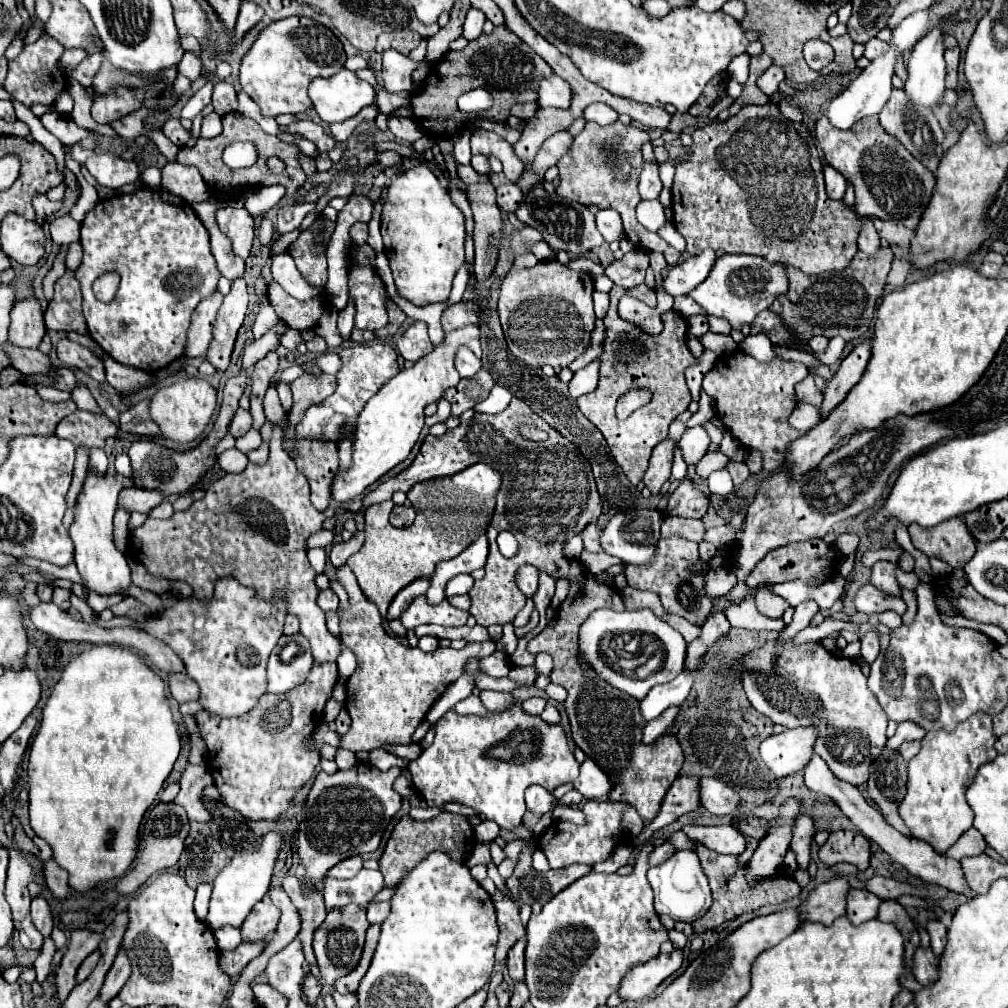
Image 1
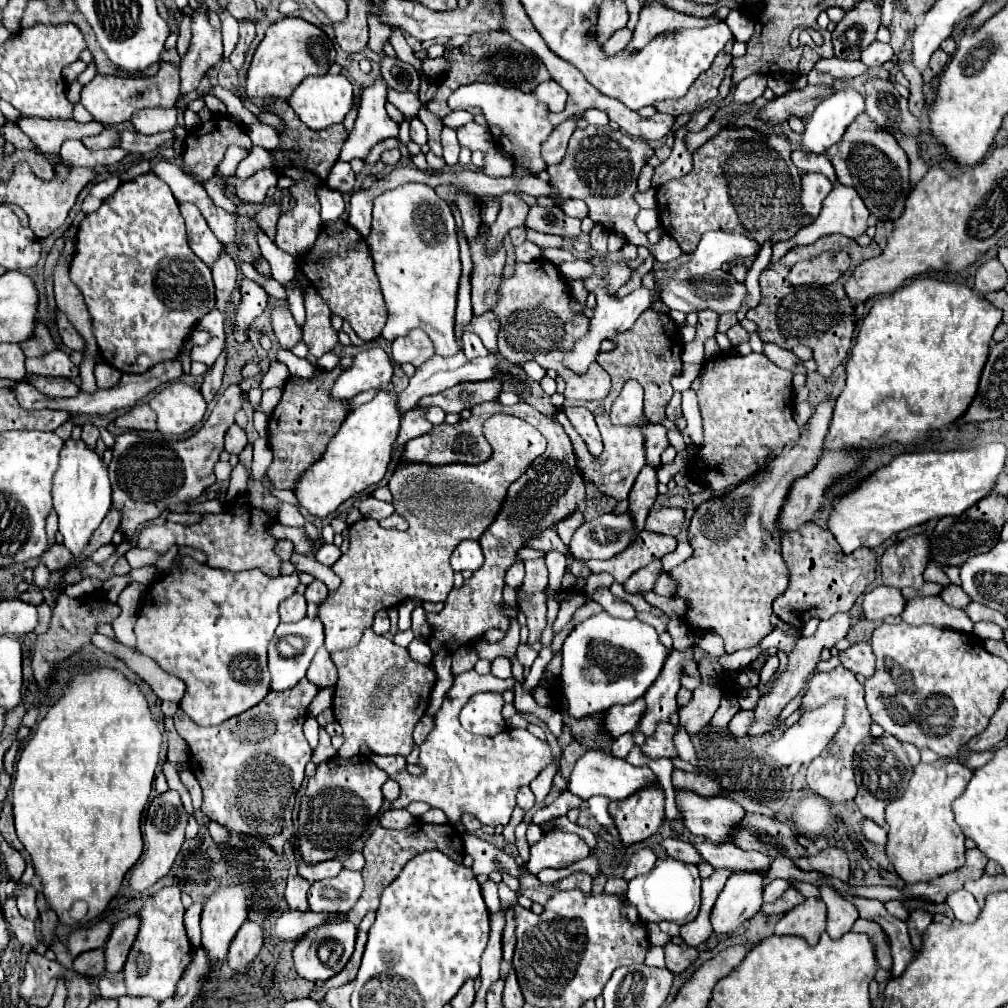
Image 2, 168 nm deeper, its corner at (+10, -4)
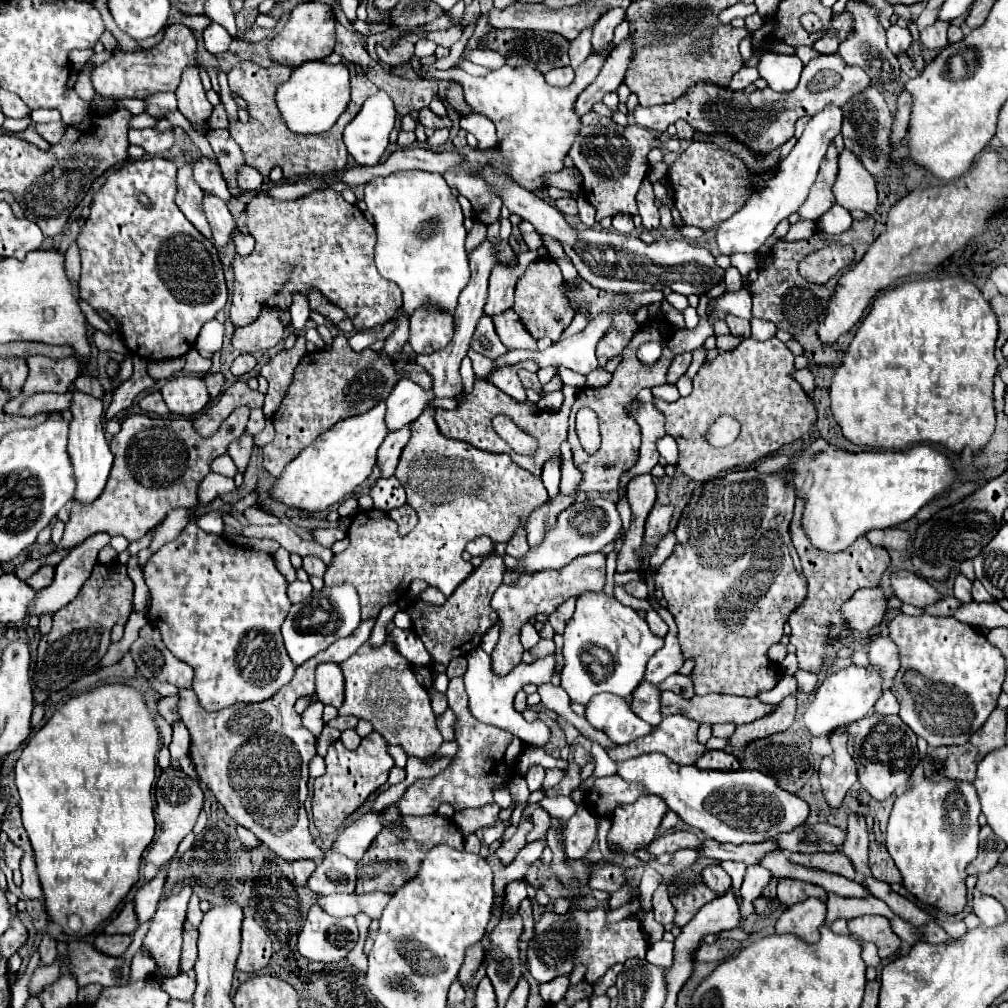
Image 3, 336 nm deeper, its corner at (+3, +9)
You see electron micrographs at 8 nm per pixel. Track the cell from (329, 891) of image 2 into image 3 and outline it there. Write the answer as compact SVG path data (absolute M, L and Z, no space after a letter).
M327 851L323 861L307 879L307 887L313 893L353 893L357 879L357 863L345 855Z

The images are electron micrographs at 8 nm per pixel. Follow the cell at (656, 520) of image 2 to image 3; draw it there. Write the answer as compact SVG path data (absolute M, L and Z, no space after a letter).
M655 505L645 523L645 545L657 545L669 533L669 521L673 515L673 507Z

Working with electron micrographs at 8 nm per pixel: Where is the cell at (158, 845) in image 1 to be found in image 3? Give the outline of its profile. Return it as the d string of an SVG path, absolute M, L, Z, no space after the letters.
M169 767L169 769L163 769L157 777L155 797L157 797L157 815L155 815L157 831L155 831L155 837L153 837L151 845L147 847L145 861L153 863L155 867L163 867L171 861L171 857L175 855L177 845L183 841L183 837L191 833L191 829L193 829L201 809L203 809L205 795L203 795L203 789L201 789L199 781L187 777L185 771L181 771L181 769Z

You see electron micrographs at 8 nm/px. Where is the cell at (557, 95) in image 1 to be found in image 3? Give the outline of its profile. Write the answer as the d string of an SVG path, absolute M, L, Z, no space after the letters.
M561 67L545 73L545 81L555 87L567 87L573 81L573 69L571 67Z

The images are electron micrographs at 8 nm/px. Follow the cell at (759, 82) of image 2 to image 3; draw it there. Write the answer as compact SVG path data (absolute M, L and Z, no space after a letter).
M743 67L741 71L737 71L729 83L731 91L743 91L747 85L751 85L755 79L759 79L759 73L755 71L755 67Z

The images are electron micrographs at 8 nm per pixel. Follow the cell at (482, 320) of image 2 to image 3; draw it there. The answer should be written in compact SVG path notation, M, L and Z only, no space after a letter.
M505 311L503 315L495 317L497 333L507 349L537 349L537 339L529 335L525 325L519 321L519 315L515 311Z

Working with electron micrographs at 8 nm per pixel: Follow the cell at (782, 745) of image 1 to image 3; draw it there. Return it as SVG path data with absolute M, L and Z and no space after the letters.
M849 665L829 675L817 689L815 701L805 711L805 725L811 731L811 735L823 735L827 731L835 731L843 725L863 719L873 709L877 699L883 695L881 683L883 677L877 665Z

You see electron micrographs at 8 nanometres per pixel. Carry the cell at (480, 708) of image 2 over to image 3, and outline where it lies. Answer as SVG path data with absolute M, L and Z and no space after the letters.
M481 647L471 651L467 655L467 661L469 661L469 667L467 667L467 673L465 673L465 689L467 689L467 695L469 695L469 709L471 709L471 713L481 723L505 729L505 731L513 733L527 745L543 746L551 736L550 729L539 719L532 723L527 723L523 717L519 717L519 713L513 709L513 697L515 697L517 689L523 689L525 683L549 683L551 677L553 677L553 671L555 671L555 657L549 655L549 657L537 659L533 663L523 663L521 661L505 677L497 677L495 673L491 673L491 659L489 659L489 655Z

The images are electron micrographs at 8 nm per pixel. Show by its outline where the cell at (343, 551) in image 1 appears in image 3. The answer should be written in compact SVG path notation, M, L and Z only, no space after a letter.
M313 529L311 533L313 533L313 539L323 547L331 547L333 543L345 539L345 531L341 529Z

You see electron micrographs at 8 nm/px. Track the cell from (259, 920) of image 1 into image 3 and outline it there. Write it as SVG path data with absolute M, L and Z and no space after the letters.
M253 917L243 919L241 937L243 937L243 943L237 959L237 969L245 973L257 973L259 969L267 967L271 959L271 939L263 931L263 927L255 923Z

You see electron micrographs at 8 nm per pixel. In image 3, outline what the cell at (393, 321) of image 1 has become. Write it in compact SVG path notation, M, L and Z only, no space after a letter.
M343 333L333 341L331 349L317 349L313 353L307 353L295 369L295 379L289 387L287 397L273 415L275 439L263 447L263 467L273 477L279 477L285 465L293 461L299 451L311 445L323 431L331 429L341 419L363 415L379 401L385 401L403 377L423 385L425 389L431 389L429 373L399 373L395 369L395 361L387 355L381 355L379 351L353 351Z

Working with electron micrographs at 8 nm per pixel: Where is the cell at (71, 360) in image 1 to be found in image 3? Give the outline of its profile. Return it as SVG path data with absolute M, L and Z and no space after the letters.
M29 357L27 367L29 367L29 377L23 385L25 395L67 393L69 385L79 375L79 363L75 357L59 361L47 357Z

